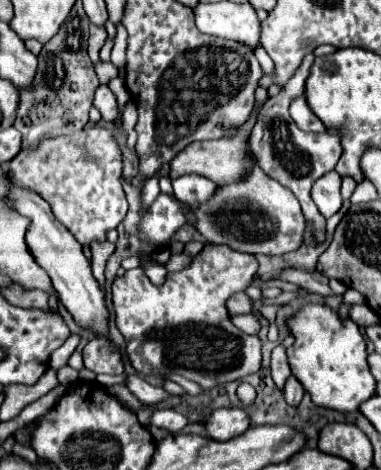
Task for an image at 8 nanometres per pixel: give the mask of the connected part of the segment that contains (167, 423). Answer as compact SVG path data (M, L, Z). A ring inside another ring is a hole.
M158 410L150 416L150 424L158 426L158 428L166 428L170 432L180 432L188 422L182 414L174 412L174 410Z

